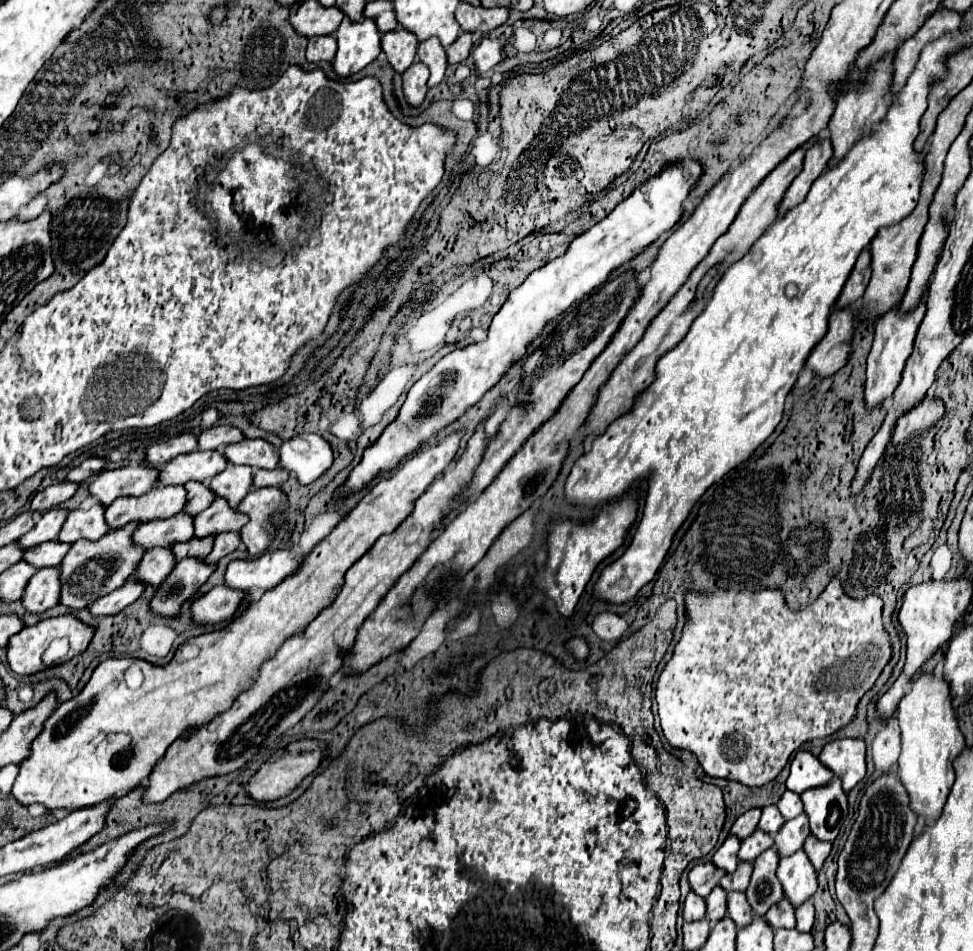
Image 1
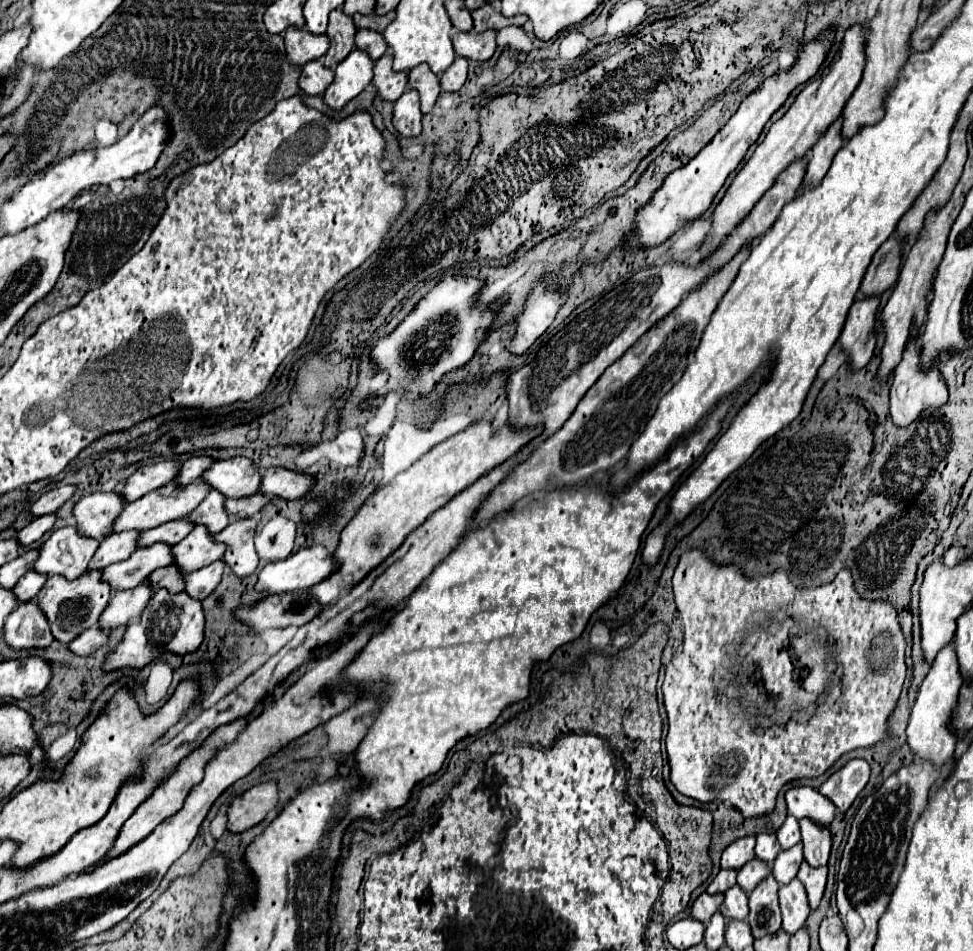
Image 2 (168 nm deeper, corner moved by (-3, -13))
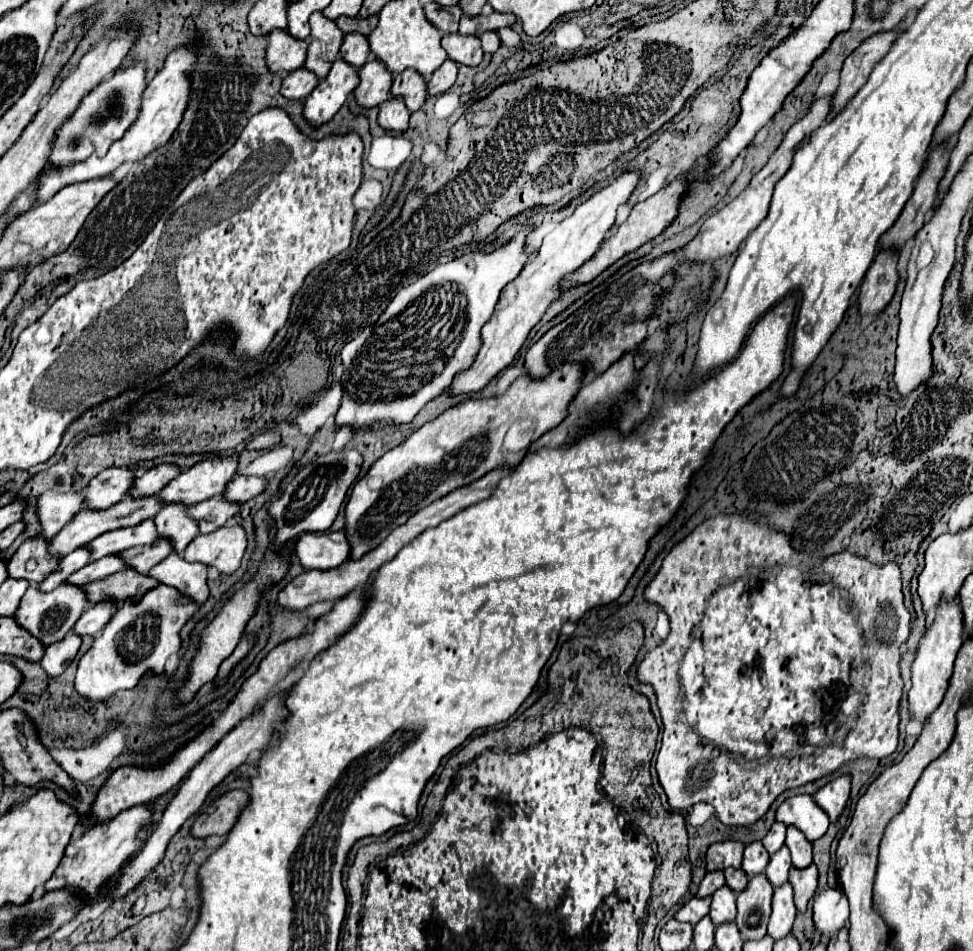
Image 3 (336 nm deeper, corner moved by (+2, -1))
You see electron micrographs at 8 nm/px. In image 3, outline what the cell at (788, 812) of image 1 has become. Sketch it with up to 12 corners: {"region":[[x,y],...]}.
{"region":[[774,821],[762,839],[768,853],[776,853],[786,839],[786,825]]}

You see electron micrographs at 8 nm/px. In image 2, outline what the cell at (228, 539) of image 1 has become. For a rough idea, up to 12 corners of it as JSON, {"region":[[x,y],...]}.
{"region":[[225,563],[185,575],[185,593],[203,601],[219,585]]}

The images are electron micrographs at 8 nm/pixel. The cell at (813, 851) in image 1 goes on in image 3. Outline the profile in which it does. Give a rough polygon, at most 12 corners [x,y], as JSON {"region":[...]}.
{"region":[[792,867],[790,883],[798,913],[818,889],[818,867]]}

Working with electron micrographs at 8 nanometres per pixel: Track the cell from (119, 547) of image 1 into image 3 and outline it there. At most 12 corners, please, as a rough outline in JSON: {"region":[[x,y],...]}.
{"region":[[30,583],[14,617],[44,645],[72,631],[86,605],[82,585],[46,593]]}

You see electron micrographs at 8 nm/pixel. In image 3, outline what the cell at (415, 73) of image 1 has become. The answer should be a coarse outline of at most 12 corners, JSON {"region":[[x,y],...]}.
{"region":[[390,97],[380,105],[382,129],[406,131],[410,111],[404,99]]}

